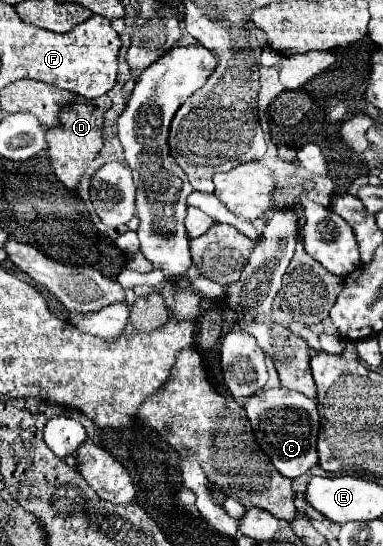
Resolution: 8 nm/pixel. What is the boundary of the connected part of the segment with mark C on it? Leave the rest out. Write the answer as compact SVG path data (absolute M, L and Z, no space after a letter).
M275 387L251 395L245 401L245 411L259 447L267 453L267 457L283 477L295 479L317 463L315 447L319 435L319 415L313 399L297 391Z

